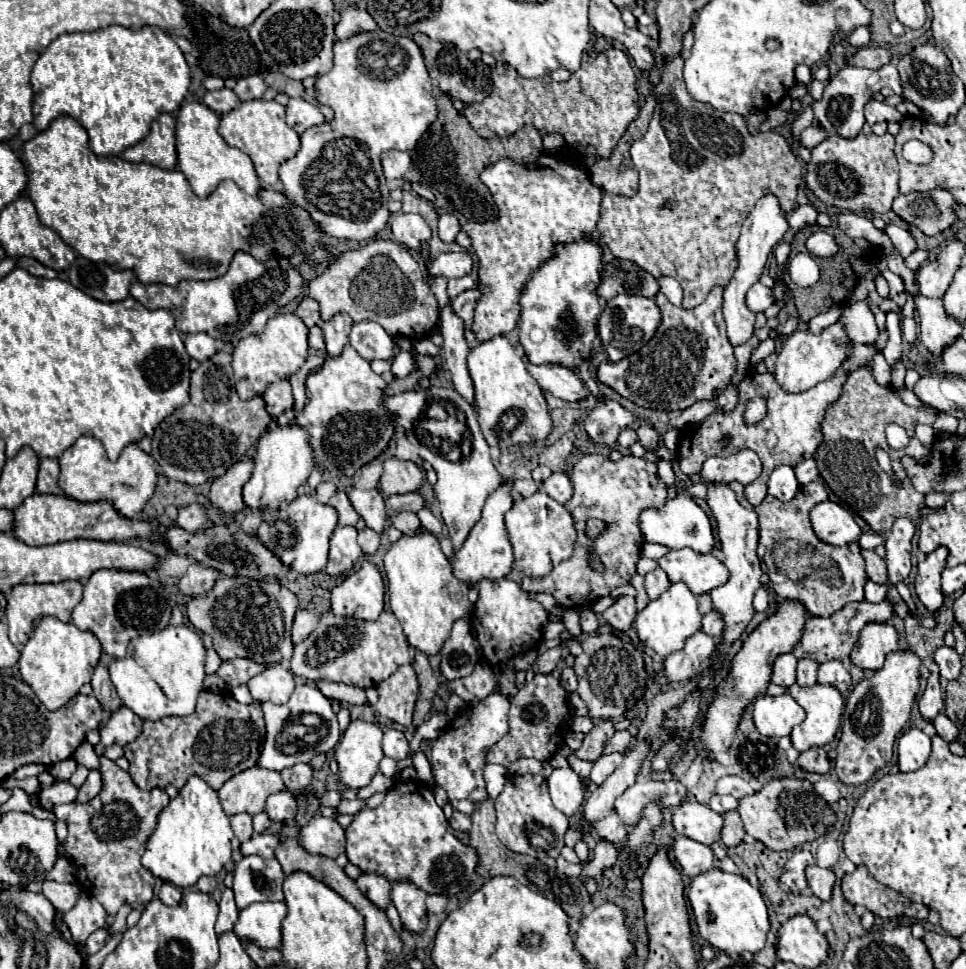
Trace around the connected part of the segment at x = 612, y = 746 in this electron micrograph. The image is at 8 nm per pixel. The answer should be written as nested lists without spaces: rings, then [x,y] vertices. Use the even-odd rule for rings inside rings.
[[[616,731],[614,737],[606,743],[604,753],[616,753],[616,751],[624,753],[630,747],[630,743],[632,743],[632,737],[630,737],[628,731]]]

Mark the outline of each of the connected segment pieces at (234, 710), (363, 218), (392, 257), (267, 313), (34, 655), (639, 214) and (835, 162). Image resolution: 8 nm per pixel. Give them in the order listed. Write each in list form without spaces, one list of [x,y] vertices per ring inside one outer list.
[[[202,691],[192,715],[144,721],[140,737],[124,745],[124,757],[130,761],[128,773],[140,789],[166,785],[180,789],[190,775],[198,775],[218,791],[230,777],[258,763],[264,739],[266,727],[258,701],[242,705],[230,693]]]
[[[384,31],[356,33],[348,39],[334,41],[334,65],[328,73],[320,73],[314,83],[316,101],[334,109],[334,119],[314,125],[300,135],[300,151],[280,165],[280,181],[288,197],[296,201],[310,217],[330,233],[342,239],[370,239],[386,227],[390,217],[390,190],[382,173],[380,155],[388,149],[414,149],[422,133],[438,119],[432,97],[432,83],[420,55],[420,47],[410,37],[396,37]]]
[[[372,241],[358,251],[340,255],[320,277],[308,283],[308,297],[320,303],[322,319],[334,313],[348,313],[354,321],[376,321],[390,335],[422,339],[430,335],[438,323],[438,303],[428,287],[416,259],[394,241]]]
[[[236,253],[228,273],[212,281],[180,281],[176,287],[162,283],[134,281],[130,295],[146,309],[170,309],[180,333],[208,333],[214,339],[238,343],[242,337],[260,333],[266,321],[274,317],[280,307],[288,305],[302,291],[302,277],[288,267],[288,259],[272,259],[258,263],[248,253]]]
[[[44,617],[24,645],[18,667],[22,679],[34,689],[46,709],[56,711],[64,707],[84,683],[90,683],[100,655],[102,647],[92,631],[82,631],[70,621],[62,623],[56,617]]]
[[[676,57],[668,63],[662,65],[660,69],[660,83],[654,87],[654,97],[656,97],[656,109],[654,109],[654,117],[650,121],[650,127],[646,131],[644,137],[640,137],[638,141],[632,143],[630,147],[630,157],[632,157],[632,163],[634,167],[638,169],[640,173],[640,189],[634,197],[622,197],[622,195],[614,195],[614,193],[604,193],[602,197],[602,207],[600,207],[600,221],[598,221],[598,235],[600,235],[600,241],[612,251],[614,257],[618,259],[628,259],[632,263],[636,263],[640,269],[648,271],[650,275],[654,277],[662,277],[662,275],[670,275],[674,277],[682,289],[684,289],[684,301],[682,301],[682,307],[684,309],[694,309],[698,307],[706,297],[708,293],[720,285],[725,287],[734,273],[734,267],[736,267],[736,241],[738,241],[738,231],[740,231],[740,225],[744,223],[744,217],[754,209],[756,201],[764,195],[774,195],[778,197],[780,206],[785,213],[794,211],[796,207],[796,193],[798,193],[798,183],[802,179],[802,165],[800,161],[796,159],[796,155],[792,153],[790,145],[786,143],[786,139],[778,133],[758,133],[758,135],[752,135],[748,131],[748,123],[744,121],[742,115],[738,113],[724,113],[724,111],[718,111],[714,109],[712,105],[706,105],[706,103],[700,103],[696,101],[688,91],[686,91],[686,85],[684,85],[684,77],[682,77],[682,65],[684,65],[684,59],[682,57]]]
[[[858,133],[854,139],[830,135],[812,149],[812,157],[806,167],[808,189],[826,205],[842,211],[874,211],[888,213],[892,201],[898,195],[898,161],[894,157],[894,137],[884,133],[882,137],[870,133]]]

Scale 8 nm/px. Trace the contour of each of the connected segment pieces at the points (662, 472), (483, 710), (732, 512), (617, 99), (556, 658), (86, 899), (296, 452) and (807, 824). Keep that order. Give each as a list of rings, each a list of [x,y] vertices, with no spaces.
[[[661,459],[658,463],[658,475],[663,482],[670,487],[676,481],[676,476],[672,469],[672,462],[670,460]]]
[[[492,691],[486,699],[468,707],[468,717],[456,717],[432,745],[432,773],[438,787],[448,793],[448,799],[468,799],[480,803],[488,797],[482,779],[486,751],[508,731],[508,695]]]
[[[708,481],[708,495],[706,495],[706,503],[712,509],[712,515],[718,523],[718,539],[720,539],[720,549],[724,553],[724,565],[730,571],[730,577],[724,585],[716,587],[710,591],[714,609],[718,613],[722,613],[726,629],[724,629],[724,639],[718,645],[718,651],[724,653],[726,647],[744,631],[744,627],[750,623],[754,607],[752,607],[752,599],[754,593],[760,589],[760,577],[762,577],[762,567],[760,567],[760,559],[756,553],[758,547],[758,515],[752,509],[744,509],[734,491],[726,485],[726,483],[718,483],[718,481]]]
[[[612,47],[602,53],[586,53],[580,69],[564,83],[556,83],[548,75],[524,79],[508,63],[496,63],[492,69],[492,93],[478,103],[466,105],[464,117],[486,139],[508,137],[522,125],[534,125],[540,133],[558,133],[568,143],[580,141],[594,147],[600,157],[610,157],[628,125],[638,117],[638,111],[632,65],[622,49]]]
[[[564,645],[554,647],[554,649],[546,649],[544,653],[538,655],[538,671],[552,673],[558,667],[558,663],[562,661],[562,655],[564,655]]]
[[[82,893],[78,903],[68,913],[64,913],[64,921],[70,927],[76,945],[84,945],[90,933],[104,925],[104,919],[106,919],[104,907],[92,895],[86,893]]]
[[[294,419],[286,425],[272,423],[272,427],[268,427],[268,431],[260,437],[256,445],[254,463],[254,473],[244,485],[244,503],[252,509],[278,507],[280,503],[290,503],[296,497],[296,489],[306,483],[316,465],[308,431],[294,423]]]
[[[790,777],[770,781],[754,795],[740,799],[738,813],[742,817],[746,833],[752,835],[756,841],[764,843],[772,851],[796,849],[806,841],[820,839],[838,821],[836,811],[818,795],[810,781]]]

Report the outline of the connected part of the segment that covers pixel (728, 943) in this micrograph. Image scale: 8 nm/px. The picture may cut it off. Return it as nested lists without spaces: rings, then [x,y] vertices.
[[[712,869],[700,873],[692,879],[688,899],[694,911],[694,919],[702,939],[706,939],[714,949],[732,953],[758,953],[764,949],[766,935],[770,931],[768,909],[756,887],[738,875]]]

